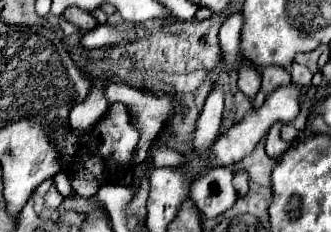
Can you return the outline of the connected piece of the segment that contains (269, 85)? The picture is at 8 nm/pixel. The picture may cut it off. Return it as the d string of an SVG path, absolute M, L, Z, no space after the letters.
M260 67L262 71L262 91L270 95L278 85L290 85L290 73L282 67Z

